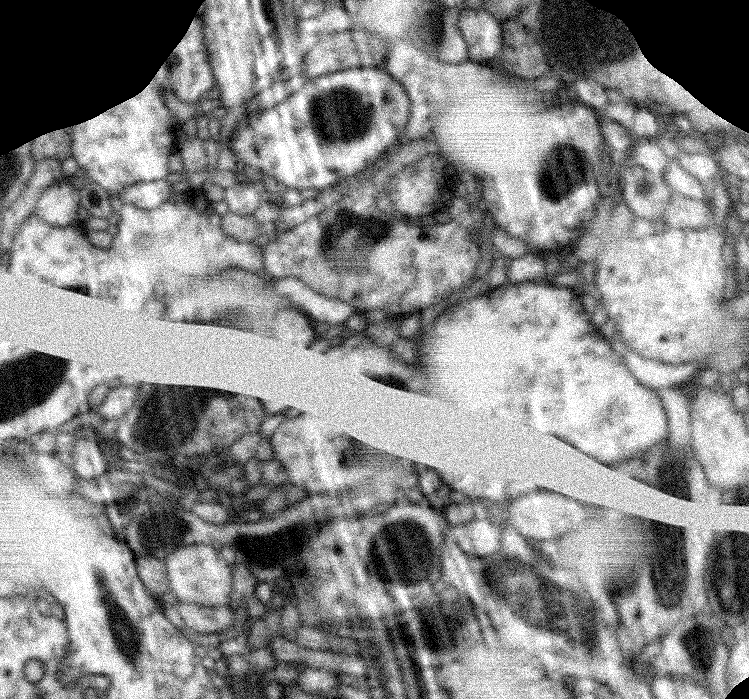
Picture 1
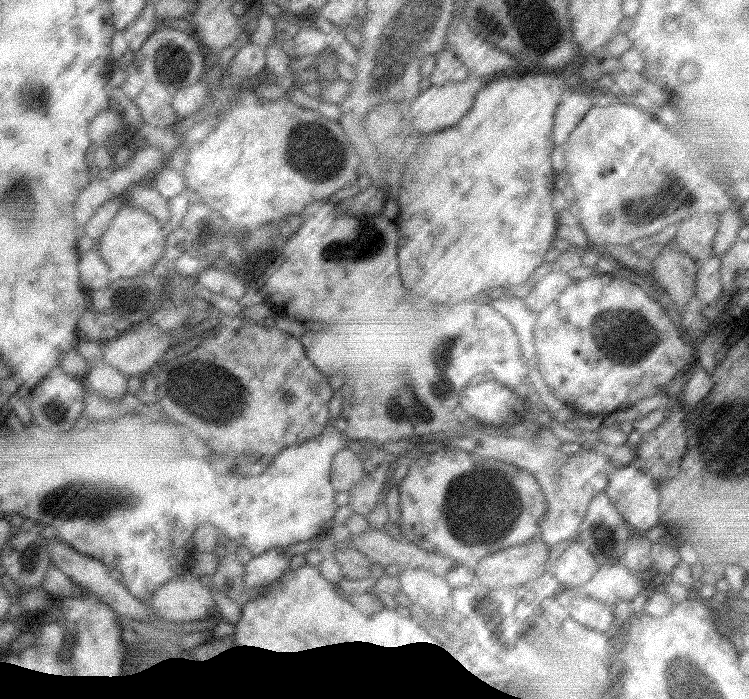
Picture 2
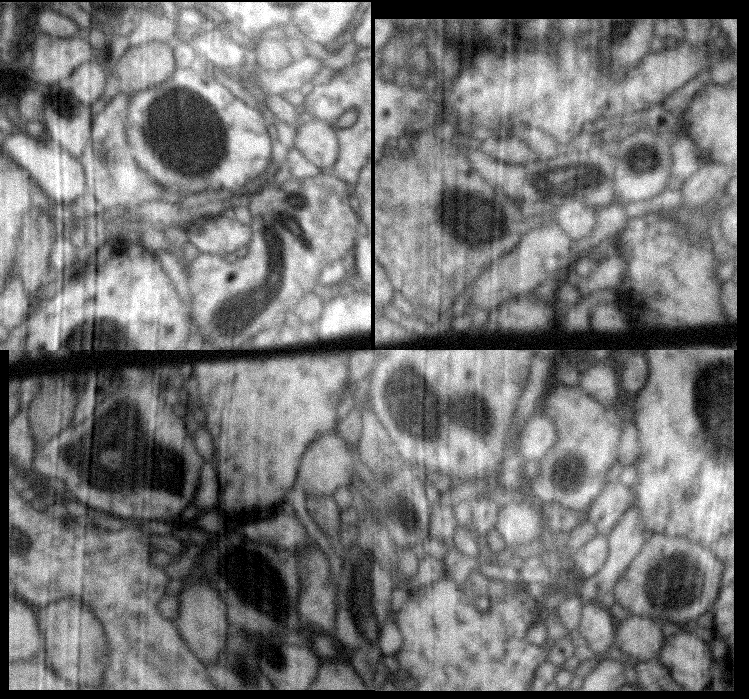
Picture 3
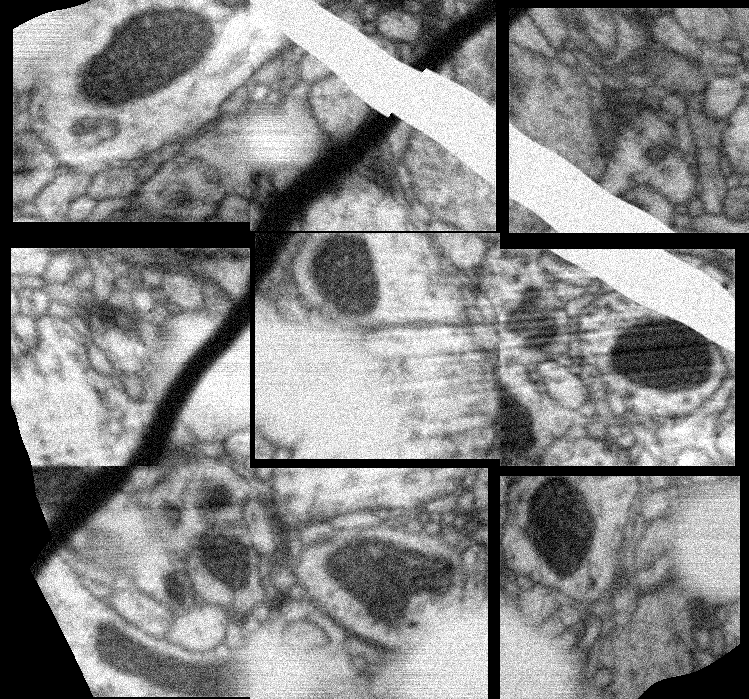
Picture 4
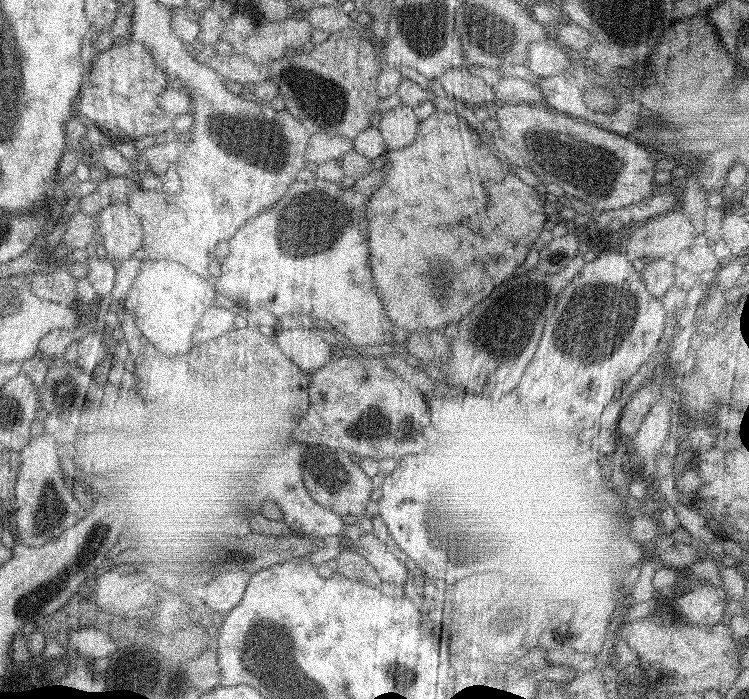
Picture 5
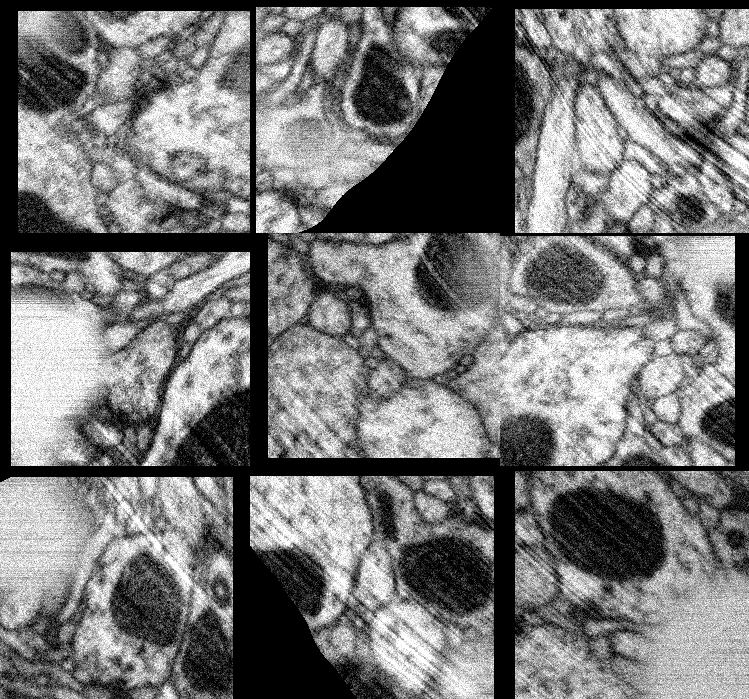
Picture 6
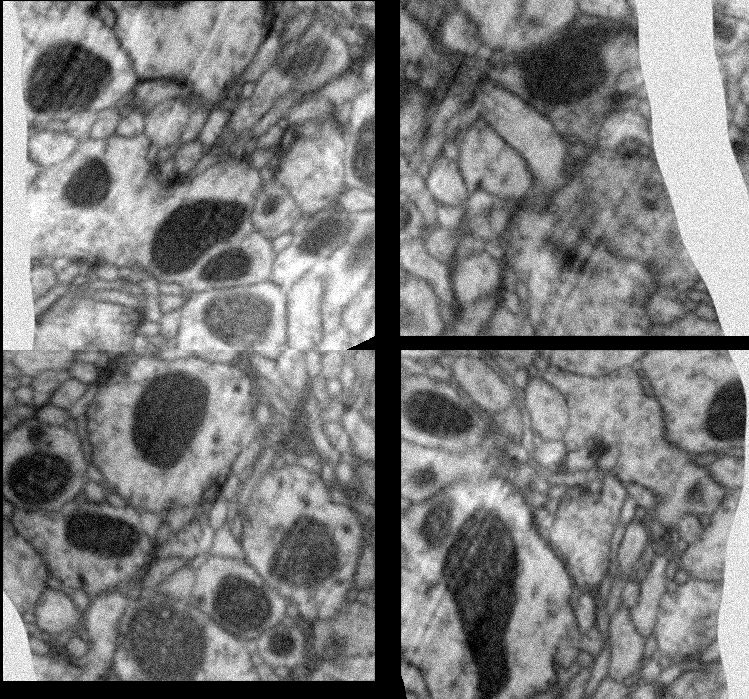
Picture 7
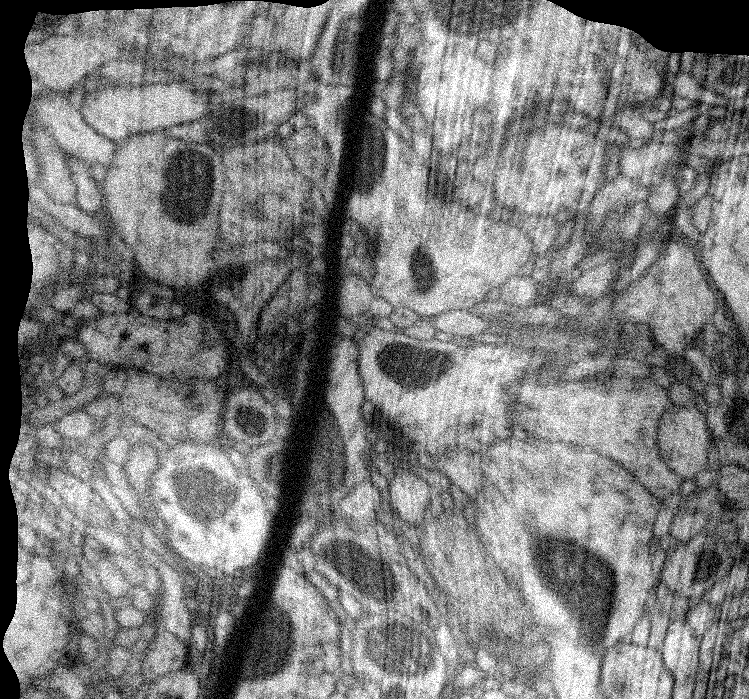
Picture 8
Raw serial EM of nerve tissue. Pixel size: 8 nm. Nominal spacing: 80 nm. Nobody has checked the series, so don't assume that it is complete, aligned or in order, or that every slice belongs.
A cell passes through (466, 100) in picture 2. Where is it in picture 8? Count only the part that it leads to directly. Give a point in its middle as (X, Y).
(353, 296)

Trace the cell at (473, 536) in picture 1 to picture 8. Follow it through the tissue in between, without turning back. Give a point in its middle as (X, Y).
(461, 323)

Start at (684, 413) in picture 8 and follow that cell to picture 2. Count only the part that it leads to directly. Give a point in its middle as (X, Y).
(135, 243)

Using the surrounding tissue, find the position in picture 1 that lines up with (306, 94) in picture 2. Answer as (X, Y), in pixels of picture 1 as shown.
(436, 613)

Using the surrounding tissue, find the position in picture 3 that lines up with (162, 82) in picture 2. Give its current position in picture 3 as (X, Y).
(576, 445)

